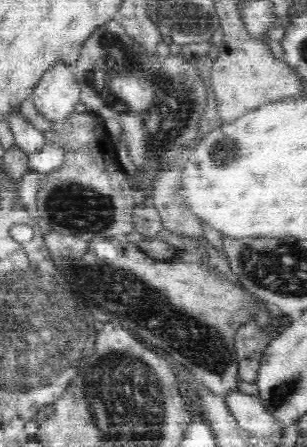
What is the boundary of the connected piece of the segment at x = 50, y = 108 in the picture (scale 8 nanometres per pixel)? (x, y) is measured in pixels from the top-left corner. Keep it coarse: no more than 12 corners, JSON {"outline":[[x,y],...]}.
{"outline":[[63,60],[44,71],[34,107],[51,123],[80,102],[74,68]]}

